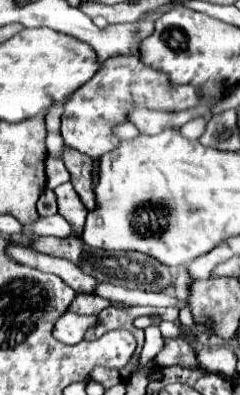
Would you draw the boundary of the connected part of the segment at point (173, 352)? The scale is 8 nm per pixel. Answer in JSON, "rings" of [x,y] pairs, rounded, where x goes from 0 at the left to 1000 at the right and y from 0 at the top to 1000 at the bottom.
{"rings":[[[692,858],[692,878],[675,884],[675,894],[650,899],[650,914],[667,929],[700,929],[700,924],[750,924],[750,929],[825,929],[850,934],[825,909],[817,909],[817,889],[750,863],[750,858]]]}

